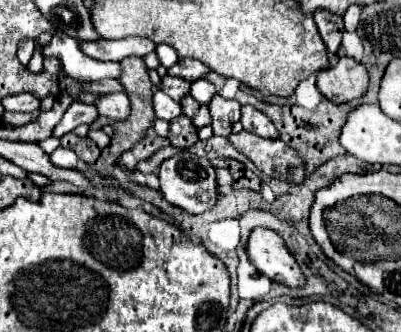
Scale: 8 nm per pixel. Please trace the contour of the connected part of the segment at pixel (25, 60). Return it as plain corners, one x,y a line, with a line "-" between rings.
34,40
22,42
20,48
18,48
18,60
22,62
22,66
28,66
28,64
30,64
32,54
34,54

